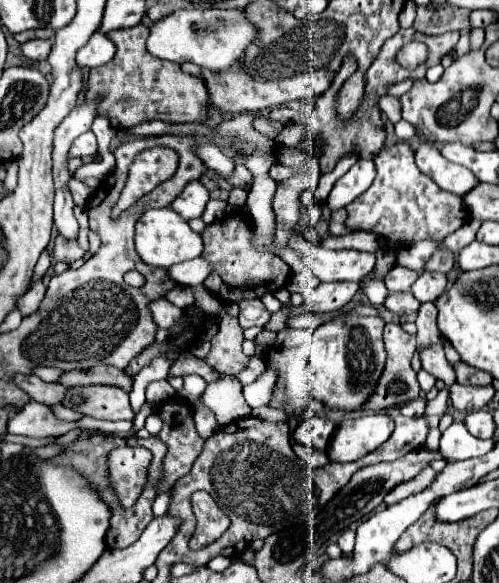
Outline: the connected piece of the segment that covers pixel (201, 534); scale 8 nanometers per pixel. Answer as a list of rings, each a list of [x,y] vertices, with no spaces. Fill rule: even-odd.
[[[207,492],[193,494],[193,512],[197,518],[197,530],[189,542],[191,550],[201,550],[203,546],[215,542],[231,524],[231,520],[219,510],[215,500]]]

